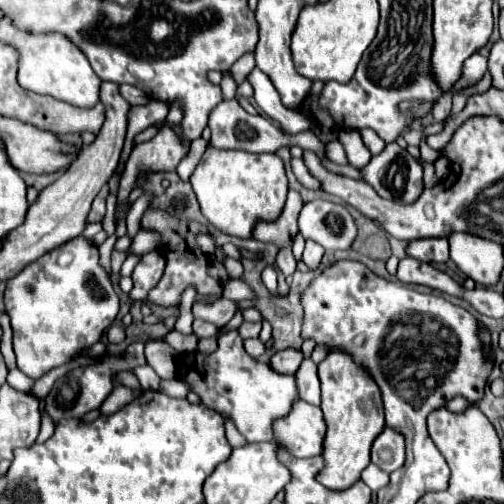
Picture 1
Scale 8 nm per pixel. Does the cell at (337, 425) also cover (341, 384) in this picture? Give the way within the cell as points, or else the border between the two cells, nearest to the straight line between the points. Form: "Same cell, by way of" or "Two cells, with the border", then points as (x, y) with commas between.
Same cell, by way of (338, 405)

